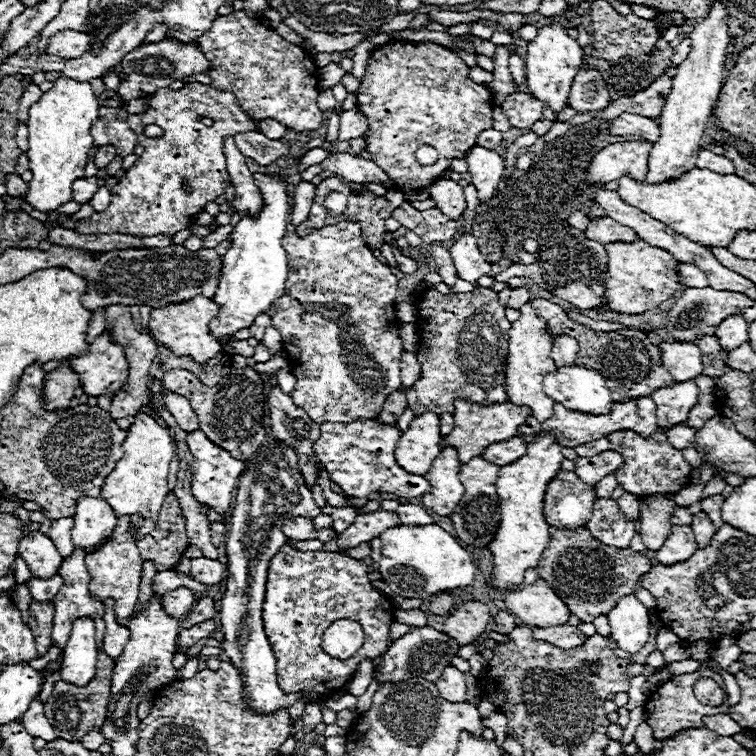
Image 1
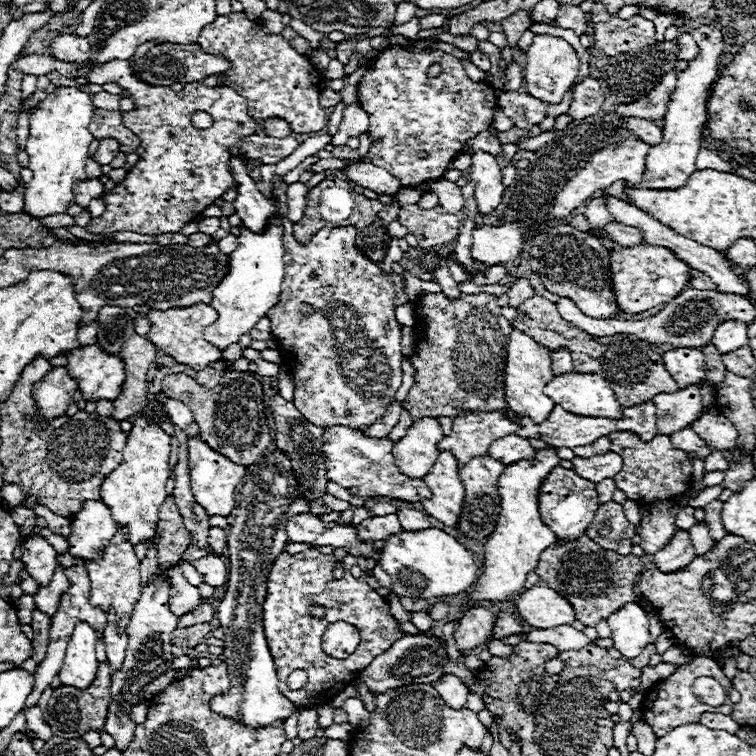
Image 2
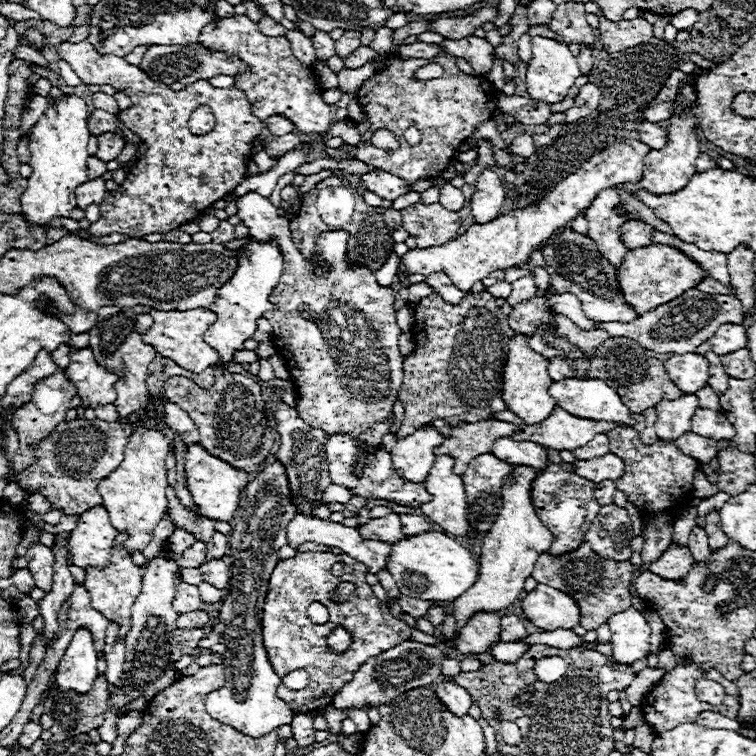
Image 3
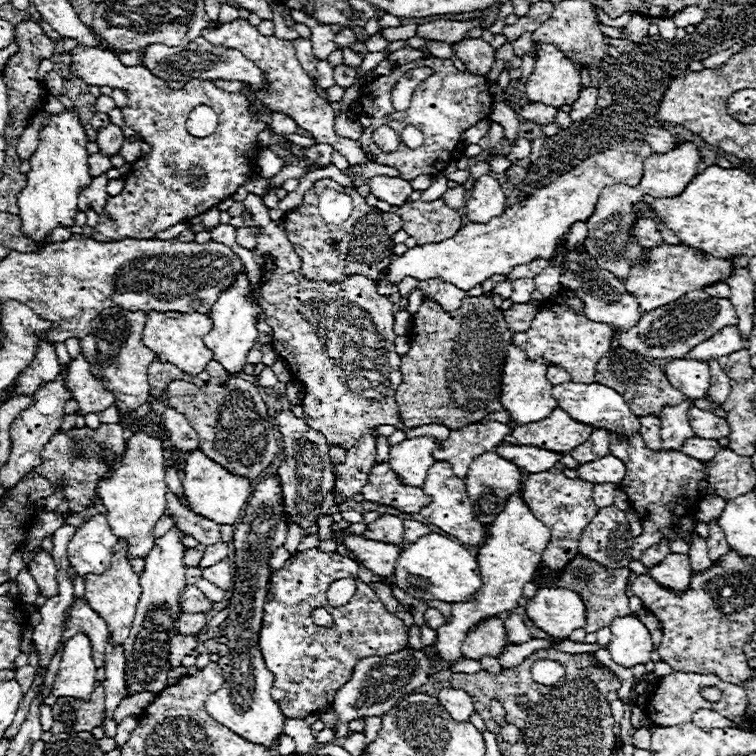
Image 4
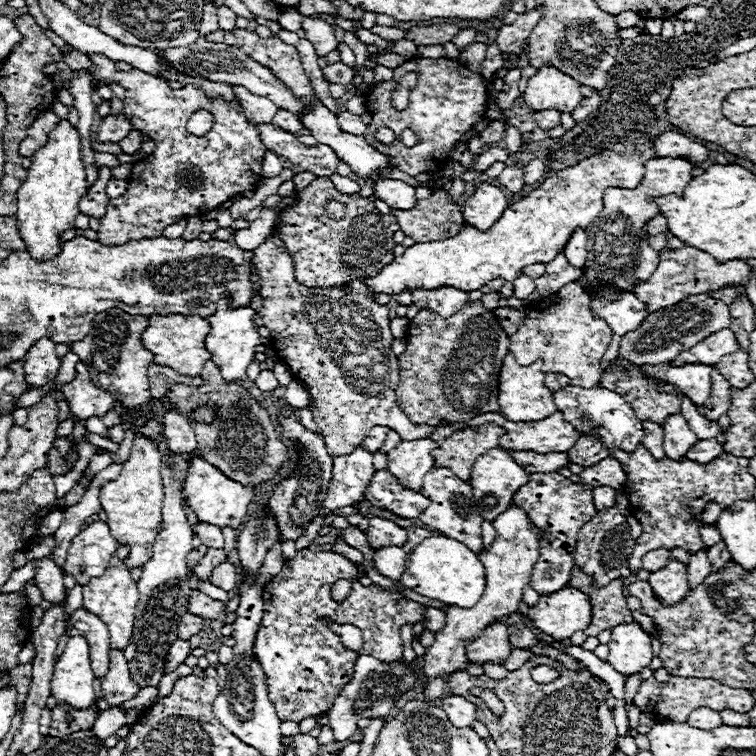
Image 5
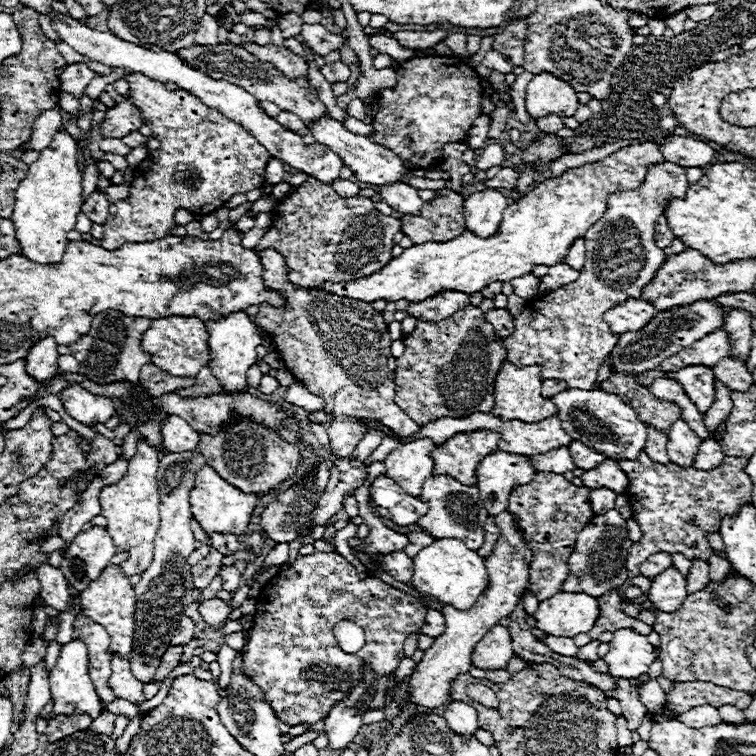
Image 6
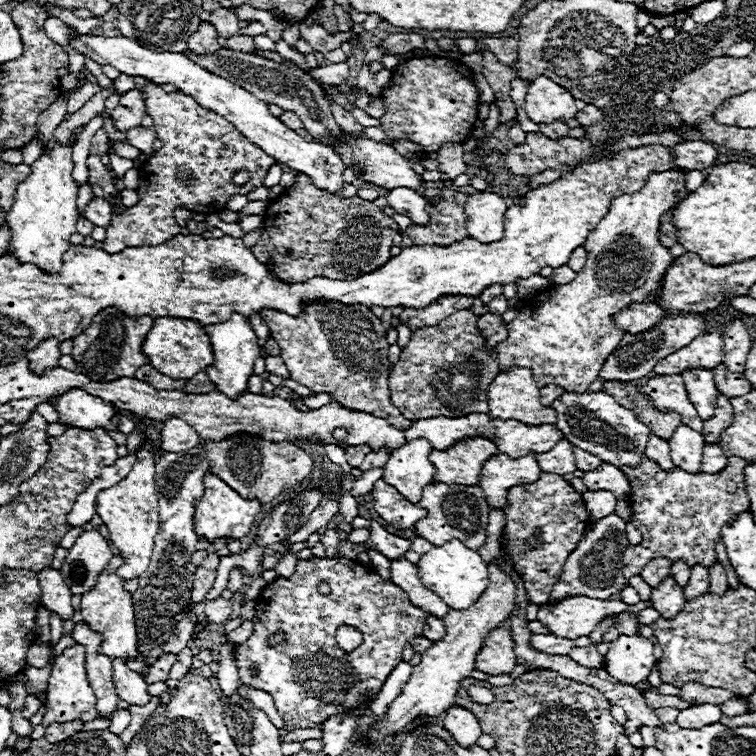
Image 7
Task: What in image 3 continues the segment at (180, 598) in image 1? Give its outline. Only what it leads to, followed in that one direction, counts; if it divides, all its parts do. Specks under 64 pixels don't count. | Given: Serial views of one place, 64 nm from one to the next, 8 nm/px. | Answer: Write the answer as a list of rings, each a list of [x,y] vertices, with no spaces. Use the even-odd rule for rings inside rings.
[[[180,582],[178,584],[178,596],[174,600],[174,608],[178,608],[178,614],[182,612],[190,612],[190,610],[202,610],[204,608],[204,600],[200,598],[200,592],[196,586]]]

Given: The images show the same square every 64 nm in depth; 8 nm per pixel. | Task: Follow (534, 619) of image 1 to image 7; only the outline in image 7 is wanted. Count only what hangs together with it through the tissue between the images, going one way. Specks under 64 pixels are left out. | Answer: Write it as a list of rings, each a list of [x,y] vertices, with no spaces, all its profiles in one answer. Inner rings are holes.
[[[572,596],[570,600],[560,600],[558,604],[554,606],[548,606],[544,604],[538,612],[538,620],[548,628],[552,630],[552,634],[560,636],[560,638],[568,638],[568,640],[576,640],[580,636],[588,636],[604,618],[610,618],[618,612],[624,612],[624,610],[630,610],[630,612],[640,612],[644,608],[648,608],[650,602],[638,602],[636,606],[628,606],[620,600],[594,600],[594,598],[588,598],[588,596]]]

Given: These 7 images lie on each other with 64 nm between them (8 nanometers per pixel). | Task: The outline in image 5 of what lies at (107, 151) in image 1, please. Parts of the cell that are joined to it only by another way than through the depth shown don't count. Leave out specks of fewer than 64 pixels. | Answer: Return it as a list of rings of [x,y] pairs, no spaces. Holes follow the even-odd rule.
[[[124,112],[110,114],[98,128],[98,142],[120,142],[124,136],[128,136],[130,130],[134,130],[134,126]]]

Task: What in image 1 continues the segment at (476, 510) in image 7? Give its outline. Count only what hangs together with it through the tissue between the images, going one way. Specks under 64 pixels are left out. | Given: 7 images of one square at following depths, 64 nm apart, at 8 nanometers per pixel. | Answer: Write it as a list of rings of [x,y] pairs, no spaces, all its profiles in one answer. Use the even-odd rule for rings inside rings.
[[[442,450],[438,454],[438,460],[434,460],[430,472],[426,472],[426,480],[432,484],[432,490],[426,496],[422,496],[424,508],[438,516],[450,516],[456,510],[464,494],[464,486],[458,480],[458,470],[460,460],[456,450]]]

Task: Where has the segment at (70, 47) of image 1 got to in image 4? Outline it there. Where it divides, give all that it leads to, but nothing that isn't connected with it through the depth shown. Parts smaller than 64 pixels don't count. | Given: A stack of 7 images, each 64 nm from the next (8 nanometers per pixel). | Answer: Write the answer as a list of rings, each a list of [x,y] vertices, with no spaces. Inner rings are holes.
[[[76,46],[72,50],[72,68],[78,78],[82,78],[90,86],[110,86],[110,88],[124,88],[128,102],[124,106],[124,124],[132,130],[136,130],[144,142],[152,146],[152,150],[136,160],[132,164],[130,176],[124,180],[124,190],[120,196],[110,196],[106,202],[106,212],[102,212],[98,224],[94,226],[94,240],[98,242],[118,242],[126,238],[154,238],[158,232],[166,230],[168,226],[174,226],[178,222],[190,220],[198,214],[204,214],[218,202],[230,198],[242,184],[250,182],[254,176],[258,176],[258,134],[266,128],[266,124],[254,120],[248,114],[248,102],[244,94],[232,94],[216,88],[208,80],[190,80],[184,84],[182,90],[168,88],[168,82],[154,76],[144,66],[122,66],[120,60],[104,50],[98,48],[84,48]],[[206,104],[218,114],[218,128],[214,134],[206,138],[196,138],[188,134],[186,120],[188,114],[198,106]]]

